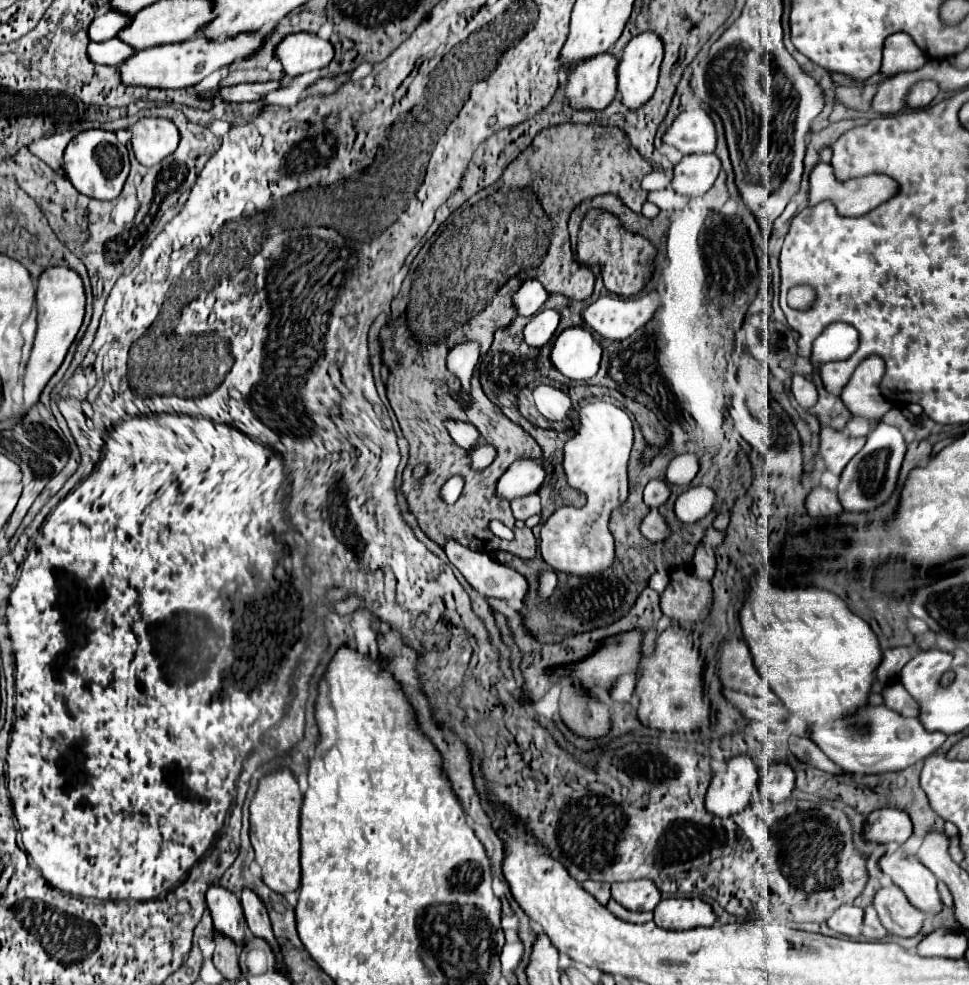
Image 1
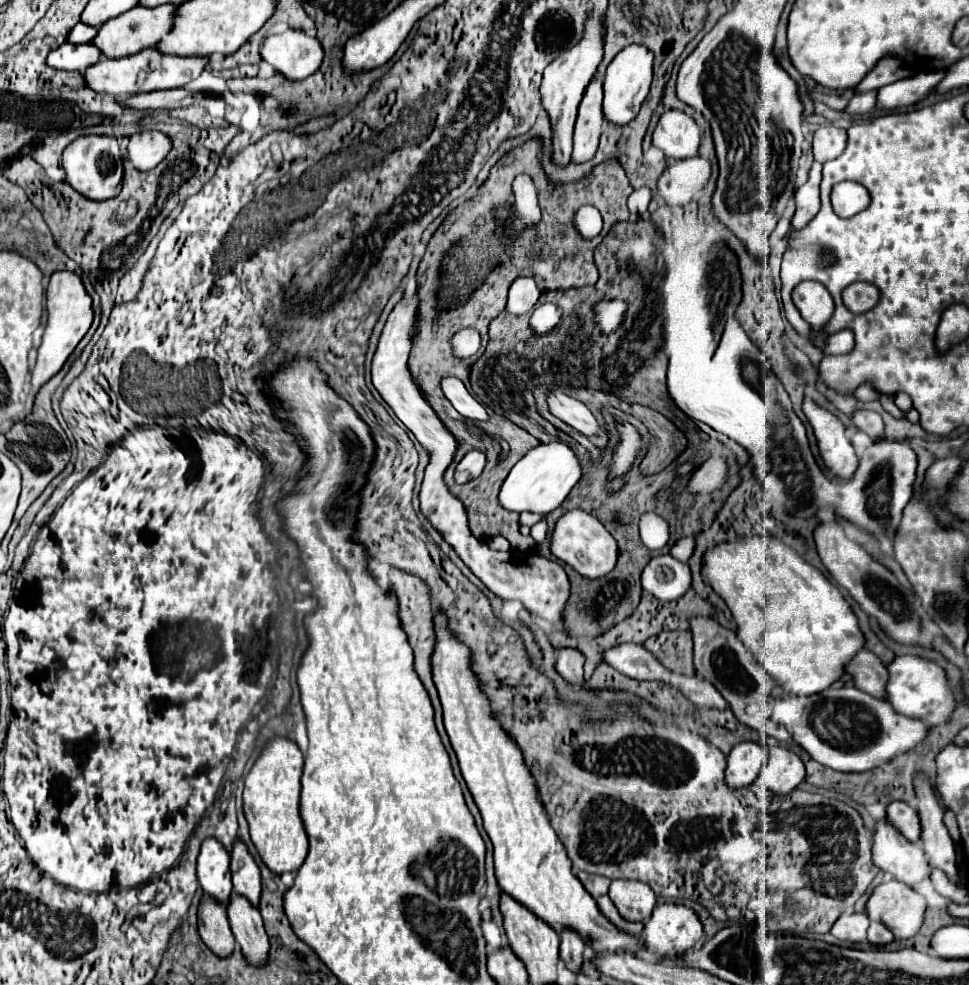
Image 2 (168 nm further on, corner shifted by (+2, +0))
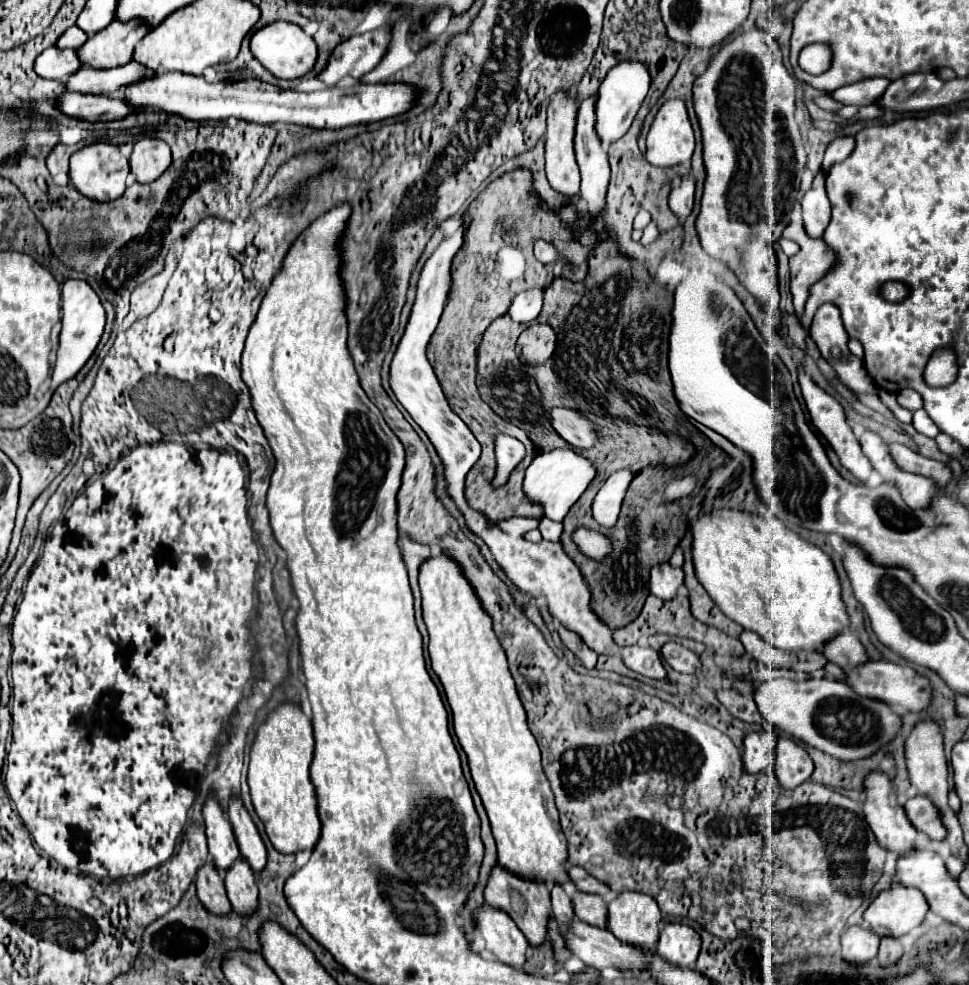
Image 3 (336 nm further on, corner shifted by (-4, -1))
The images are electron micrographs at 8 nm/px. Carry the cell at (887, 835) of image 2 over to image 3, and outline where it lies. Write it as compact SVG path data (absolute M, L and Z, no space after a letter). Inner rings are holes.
M869 772L865 776L867 780L863 780L863 792L865 792L865 802L863 802L863 812L865 812L865 820L871 826L873 834L877 836L879 844L883 844L883 848L893 850L895 854L903 854L909 852L915 846L915 838L917 838L917 830L913 828L913 824L909 822L905 808L899 806L897 802L897 794L893 790L893 784L889 780L889 776L885 772Z

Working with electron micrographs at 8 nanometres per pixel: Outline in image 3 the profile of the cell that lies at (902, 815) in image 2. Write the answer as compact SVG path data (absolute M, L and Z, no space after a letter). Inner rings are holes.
M927 796L911 798L905 804L905 812L907 812L907 818L911 820L911 824L917 830L923 830L931 840L945 840L947 828L943 826L941 812L931 802L931 798L927 798Z

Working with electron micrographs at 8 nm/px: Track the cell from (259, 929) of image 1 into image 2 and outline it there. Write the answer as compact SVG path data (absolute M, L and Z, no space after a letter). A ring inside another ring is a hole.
M235 841L235 847L231 851L231 875L233 891L237 895L243 895L245 899L249 899L249 903L253 903L253 907L257 907L261 897L261 875L259 867L241 841Z

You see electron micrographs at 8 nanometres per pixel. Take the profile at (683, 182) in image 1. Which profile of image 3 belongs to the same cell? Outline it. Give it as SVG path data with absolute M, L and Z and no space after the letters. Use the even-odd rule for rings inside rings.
M687 176L687 178L683 178L681 186L671 190L669 208L673 210L673 214L679 220L685 220L691 214L693 204L695 204L695 182L693 182L691 176Z

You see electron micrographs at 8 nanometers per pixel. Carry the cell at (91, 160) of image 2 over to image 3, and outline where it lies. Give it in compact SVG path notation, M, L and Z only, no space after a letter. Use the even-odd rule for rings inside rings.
M107 142L85 146L79 152L75 152L75 156L71 156L71 180L75 188L87 198L97 200L97 202L109 202L109 200L119 198L125 192L127 174L129 174L127 158L119 152L117 146L107 144Z

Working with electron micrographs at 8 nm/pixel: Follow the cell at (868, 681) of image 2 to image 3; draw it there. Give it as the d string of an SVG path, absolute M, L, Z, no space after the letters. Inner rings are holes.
M841 632L831 642L827 642L823 648L823 656L829 662L835 662L837 666L843 666L843 668L849 668L853 664L859 664L861 660L867 660L867 652L853 632Z

